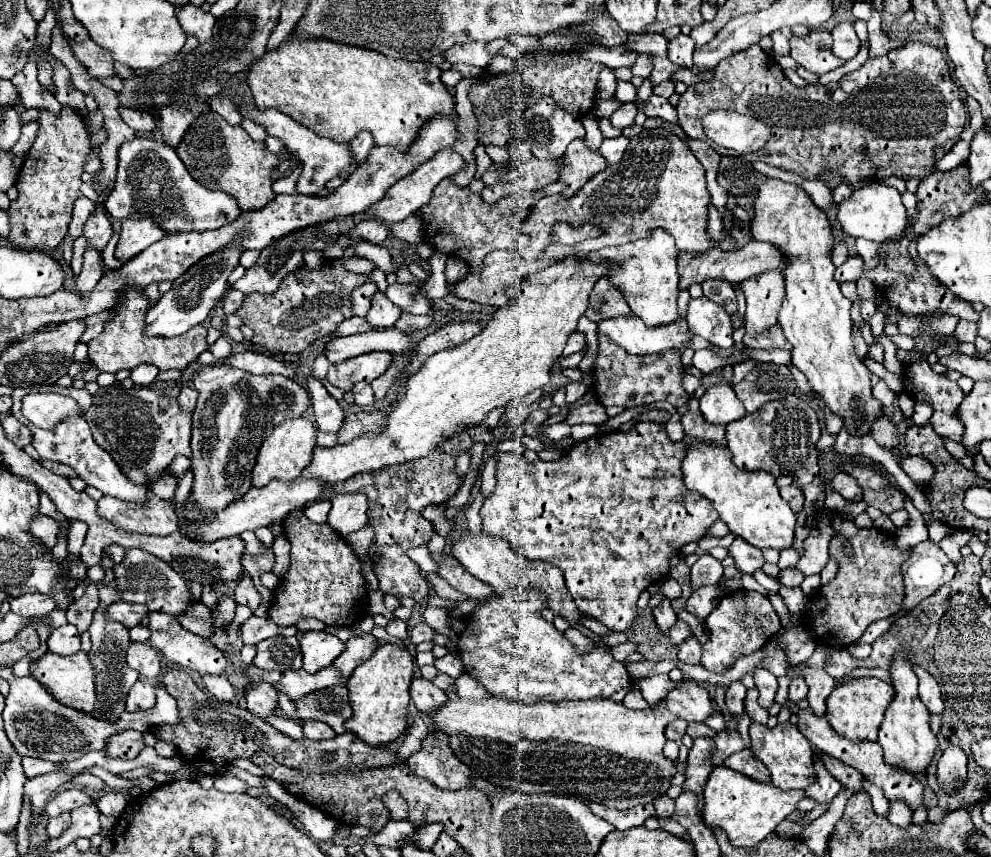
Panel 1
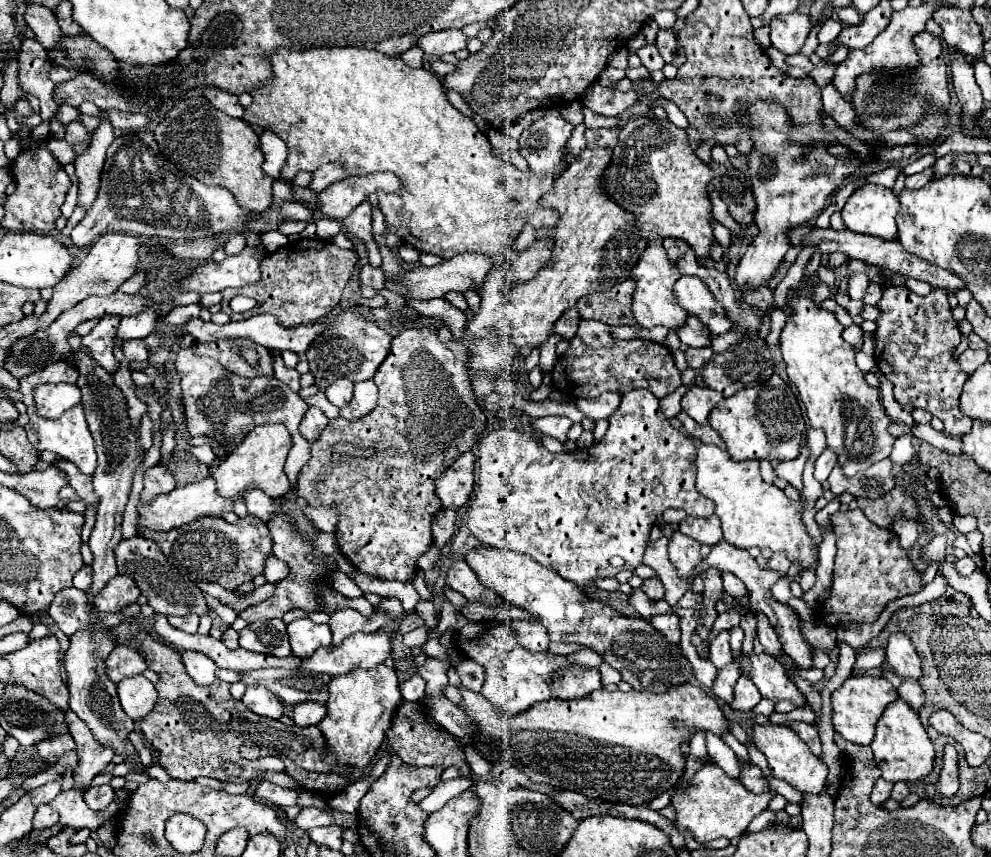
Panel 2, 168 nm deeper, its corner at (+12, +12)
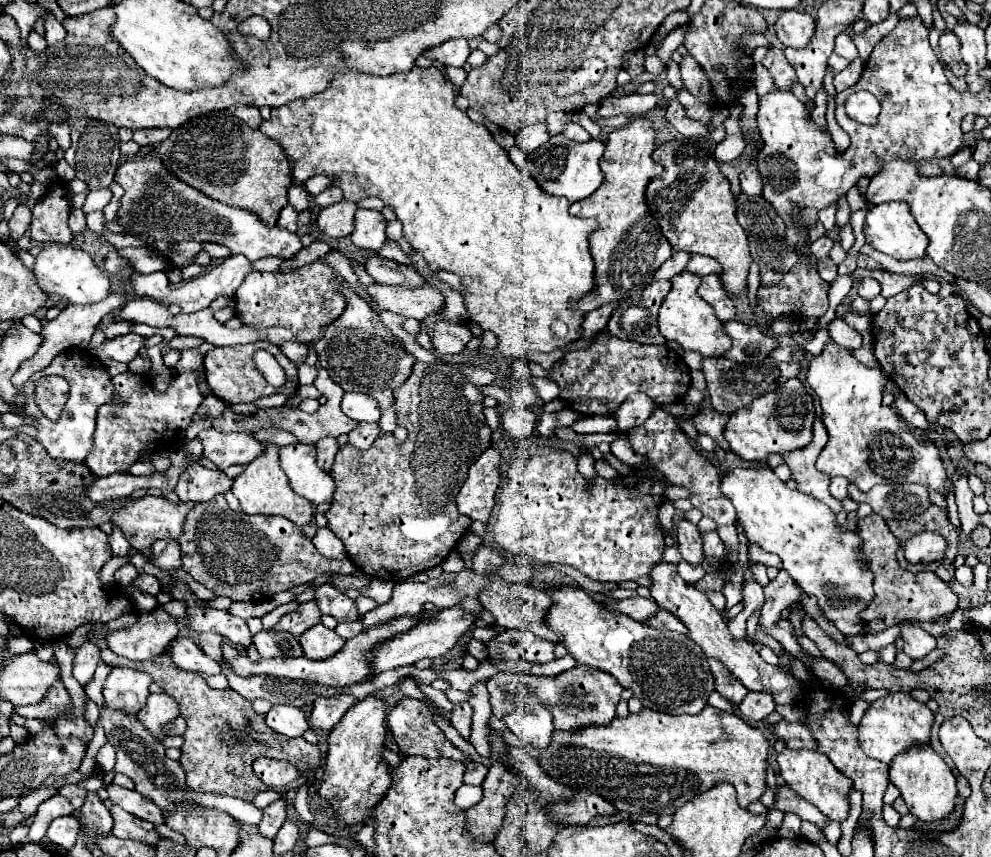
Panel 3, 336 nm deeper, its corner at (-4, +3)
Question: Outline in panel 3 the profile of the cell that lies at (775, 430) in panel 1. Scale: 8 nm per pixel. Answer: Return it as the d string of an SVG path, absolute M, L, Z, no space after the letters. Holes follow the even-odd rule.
M790 378L788 388L764 394L752 404L736 410L724 428L724 436L730 444L730 450L742 460L764 462L770 454L788 454L808 446L812 442L814 420L816 412L812 396L806 392L804 384L798 378Z

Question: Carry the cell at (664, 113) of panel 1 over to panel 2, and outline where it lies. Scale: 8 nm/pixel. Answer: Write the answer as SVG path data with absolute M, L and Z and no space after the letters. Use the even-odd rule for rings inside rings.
M594 81L584 95L580 97L580 101L592 109L598 115L604 117L616 117L622 111L626 111L630 105L634 105L638 101L638 91L630 89L628 93L622 93L618 89L612 87L602 87L598 81Z

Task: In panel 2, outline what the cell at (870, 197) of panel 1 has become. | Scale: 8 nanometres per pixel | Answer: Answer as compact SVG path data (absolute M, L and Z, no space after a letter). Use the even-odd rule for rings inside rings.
M864 185L856 189L842 209L844 225L854 233L874 235L884 241L898 237L896 215L900 203L892 189L882 185Z

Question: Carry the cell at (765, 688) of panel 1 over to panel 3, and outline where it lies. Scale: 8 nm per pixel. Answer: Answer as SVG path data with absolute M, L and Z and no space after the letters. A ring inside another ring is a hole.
M750 692L738 706L738 710L742 712L742 716L748 720L748 722L762 722L766 720L766 716L770 712L774 712L776 704L772 700L770 694L764 694L764 692Z

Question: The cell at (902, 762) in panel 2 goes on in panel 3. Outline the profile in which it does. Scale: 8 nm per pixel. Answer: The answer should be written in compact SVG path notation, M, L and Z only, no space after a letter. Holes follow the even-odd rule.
M918 744L918 746L912 746L912 750L908 748L900 752L890 762L890 782L900 790L910 812L924 822L940 820L948 812L952 812L958 796L952 768L944 762L942 756L938 756L938 752L930 744Z

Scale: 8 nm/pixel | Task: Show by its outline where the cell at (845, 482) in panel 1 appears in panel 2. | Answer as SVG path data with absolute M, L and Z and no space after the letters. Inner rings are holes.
M884 459L868 467L864 473L856 473L854 477L846 477L842 469L836 465L828 477L828 483L834 495L850 493L854 497L880 499L896 487L896 477L892 461Z

